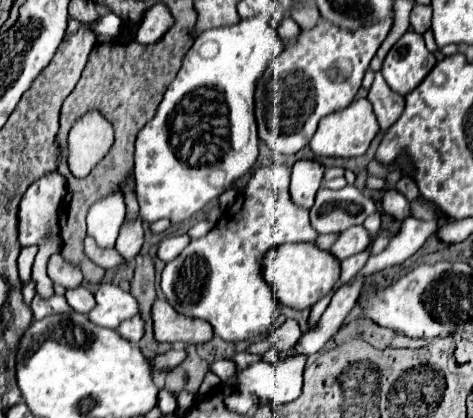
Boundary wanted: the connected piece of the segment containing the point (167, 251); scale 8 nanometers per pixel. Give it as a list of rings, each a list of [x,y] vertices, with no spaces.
[[[180,234],[180,236],[172,236],[172,238],[164,238],[160,242],[160,248],[158,248],[158,258],[164,260],[164,262],[170,262],[174,260],[182,250],[184,246],[190,244],[190,236],[188,234]]]

